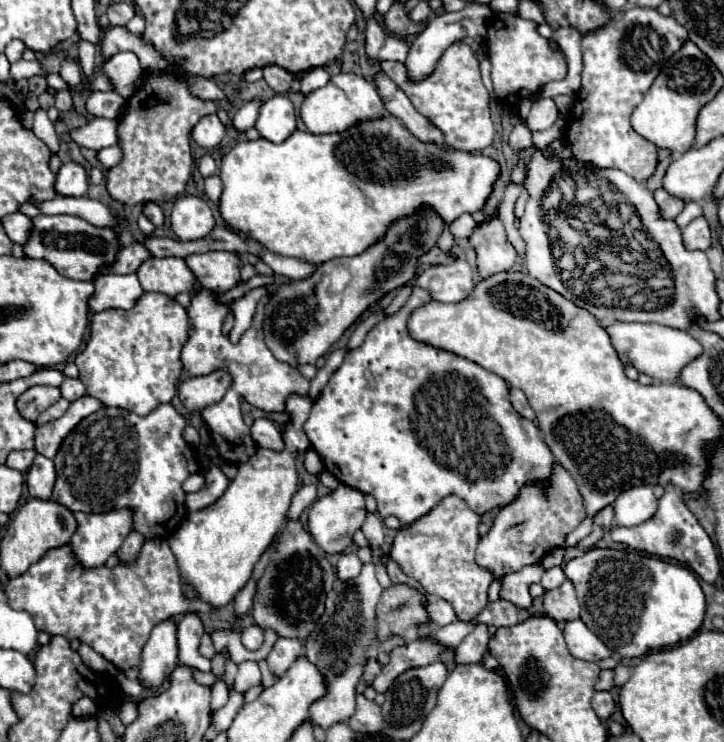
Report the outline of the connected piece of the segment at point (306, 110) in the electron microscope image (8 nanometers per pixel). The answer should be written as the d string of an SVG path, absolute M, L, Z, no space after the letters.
M336 74L330 78L330 82L324 88L318 88L310 92L300 108L300 118L306 124L306 130L312 134L334 134L334 132L344 132L352 128L358 122L364 120L378 120L384 118L388 110L382 104L382 98L376 90L376 86L362 76L356 74Z

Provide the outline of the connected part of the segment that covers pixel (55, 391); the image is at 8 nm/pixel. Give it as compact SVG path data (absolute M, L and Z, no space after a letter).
M32 386L28 392L24 392L24 396L20 396L18 400L18 412L26 418L36 422L38 414L44 412L48 406L52 406L54 402L60 400L60 388L54 386Z

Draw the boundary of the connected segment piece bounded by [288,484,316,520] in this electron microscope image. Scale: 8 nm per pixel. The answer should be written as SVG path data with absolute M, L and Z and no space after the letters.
M310 484L310 486L302 486L294 498L292 498L292 506L288 510L288 518L298 518L302 514L304 508L308 508L312 502L316 500L316 484Z

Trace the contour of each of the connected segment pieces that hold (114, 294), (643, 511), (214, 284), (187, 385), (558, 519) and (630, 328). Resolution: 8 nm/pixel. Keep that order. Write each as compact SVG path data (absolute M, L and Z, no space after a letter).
M100 274L94 280L96 292L90 300L92 312L102 312L108 308L130 310L144 294L136 274Z
M636 486L628 492L622 492L616 498L614 512L616 512L616 526L638 526L650 520L658 510L658 502L652 494L652 486Z
M206 252L200 256L188 256L188 268L196 272L198 282L220 294L232 290L240 282L240 268L242 262L232 252Z
M218 370L208 376L196 376L180 382L178 398L184 408L190 412L202 412L206 406L216 404L224 398L224 392L230 388L232 378L228 372Z
M556 464L556 472L552 480L542 484L524 486L516 498L516 502L504 506L490 532L480 538L476 550L476 564L488 570L494 578L500 578L510 572L518 572L522 566L538 564L542 558L566 544L566 536L584 520L584 504L580 500L580 492L576 482L560 464Z
M618 322L610 328L606 328L612 344L622 360L622 364L634 364L638 372L644 372L656 380L668 380L678 382L680 372L684 366L688 366L692 360L696 360L704 350L702 344L692 338L686 330L670 328L664 324L640 324L640 322Z

